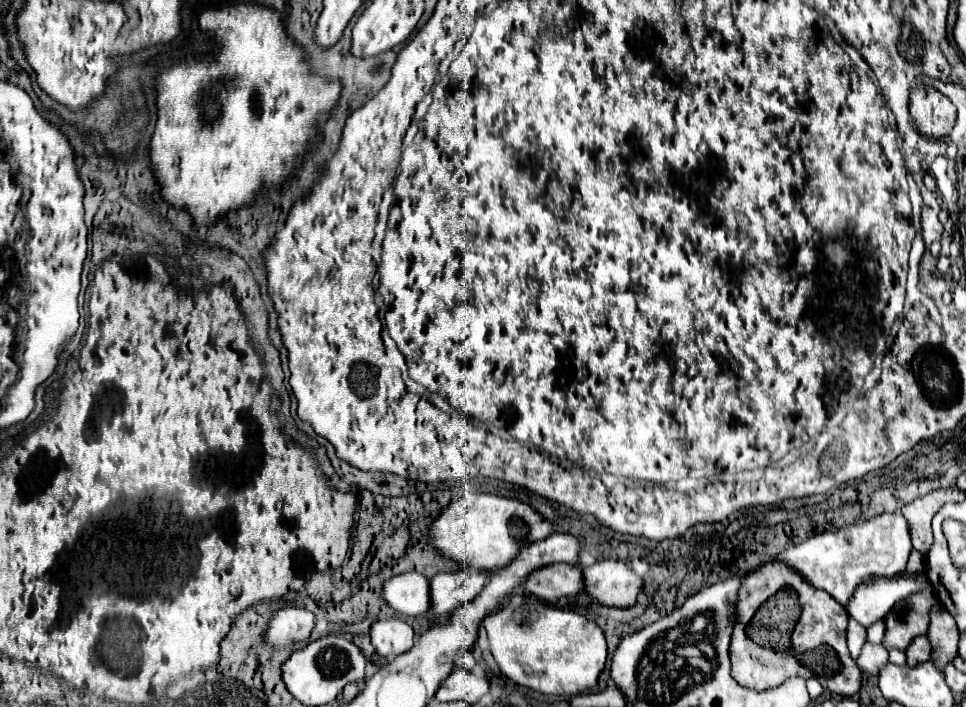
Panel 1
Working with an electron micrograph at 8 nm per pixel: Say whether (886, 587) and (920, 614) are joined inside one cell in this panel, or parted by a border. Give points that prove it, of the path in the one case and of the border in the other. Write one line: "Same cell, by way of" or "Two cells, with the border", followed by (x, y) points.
Two cells, with the border (884, 619), (886, 614), (896, 605), (896, 602), (906, 598), (906, 596), (910, 596), (910, 594), (922, 592), (926, 586), (930, 585)

